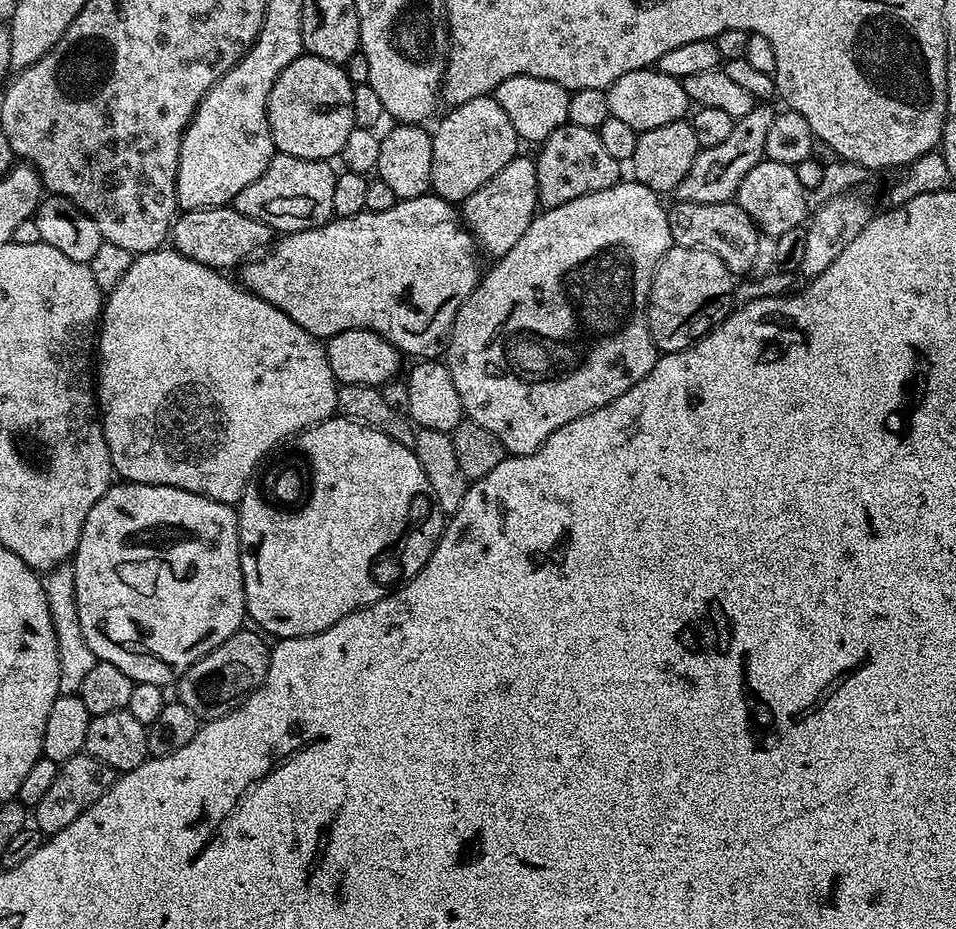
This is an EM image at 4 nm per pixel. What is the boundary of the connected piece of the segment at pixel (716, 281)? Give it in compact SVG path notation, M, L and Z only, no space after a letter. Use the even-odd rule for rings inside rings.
M671 247L660 259L648 295L648 329L661 353L689 348L718 327L734 307L732 271L710 250Z

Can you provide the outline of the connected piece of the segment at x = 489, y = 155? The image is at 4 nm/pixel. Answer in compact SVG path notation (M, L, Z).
M479 96L470 102L455 105L440 120L432 137L432 187L431 191L456 206L474 190L478 190L506 162L518 155L518 137L510 118L502 111L502 106L491 96Z

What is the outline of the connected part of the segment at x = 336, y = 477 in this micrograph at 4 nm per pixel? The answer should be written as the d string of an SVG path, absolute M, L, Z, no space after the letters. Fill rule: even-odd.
M339 414L333 415L320 424L313 424L308 428L308 436L304 436L304 452L312 456L312 468L316 468L316 492L311 498L303 501L295 510L277 508L269 504L256 492L244 492L238 511L240 514L240 561L242 562L242 578L244 579L244 607L249 621L252 620L261 633L272 638L286 636L312 636L316 632L334 626L346 614L366 607L367 604L378 602L393 591L397 586L409 580L430 558L430 554L440 541L446 523L445 513L436 505L434 490L430 490L430 482L426 482L426 474L422 471L422 462L418 462L416 453L406 444L399 444L394 438L374 430L370 426L360 424L356 420L349 420Z

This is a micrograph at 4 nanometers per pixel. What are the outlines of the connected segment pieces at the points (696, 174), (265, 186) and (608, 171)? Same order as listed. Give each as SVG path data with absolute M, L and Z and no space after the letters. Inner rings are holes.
M768 102L757 103L742 118L738 118L734 130L719 145L713 148L701 148L694 158L694 166L686 170L686 178L678 182L674 193L679 202L729 202L735 197L738 186L754 166L758 166L765 159L766 133L770 130L770 122L774 122L777 109Z
M285 152L273 155L270 166L266 166L262 175L254 178L242 194L232 199L231 207L236 208L238 214L246 214L246 218L254 218L280 234L327 224L334 216L334 182L338 175L332 166L327 160L294 158Z
M563 124L539 145L535 153L536 173L538 174L538 198L541 209L562 206L562 202L574 202L582 194L594 194L610 186L621 183L621 161L616 160L602 147L599 131L586 126Z

